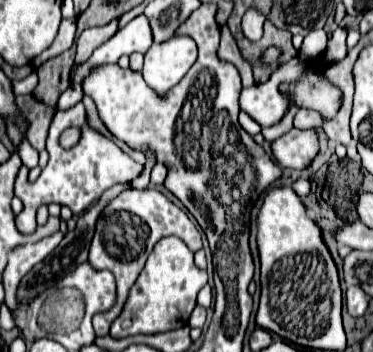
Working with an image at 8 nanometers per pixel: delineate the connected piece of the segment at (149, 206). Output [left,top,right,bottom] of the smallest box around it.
[89,188,201,336]

